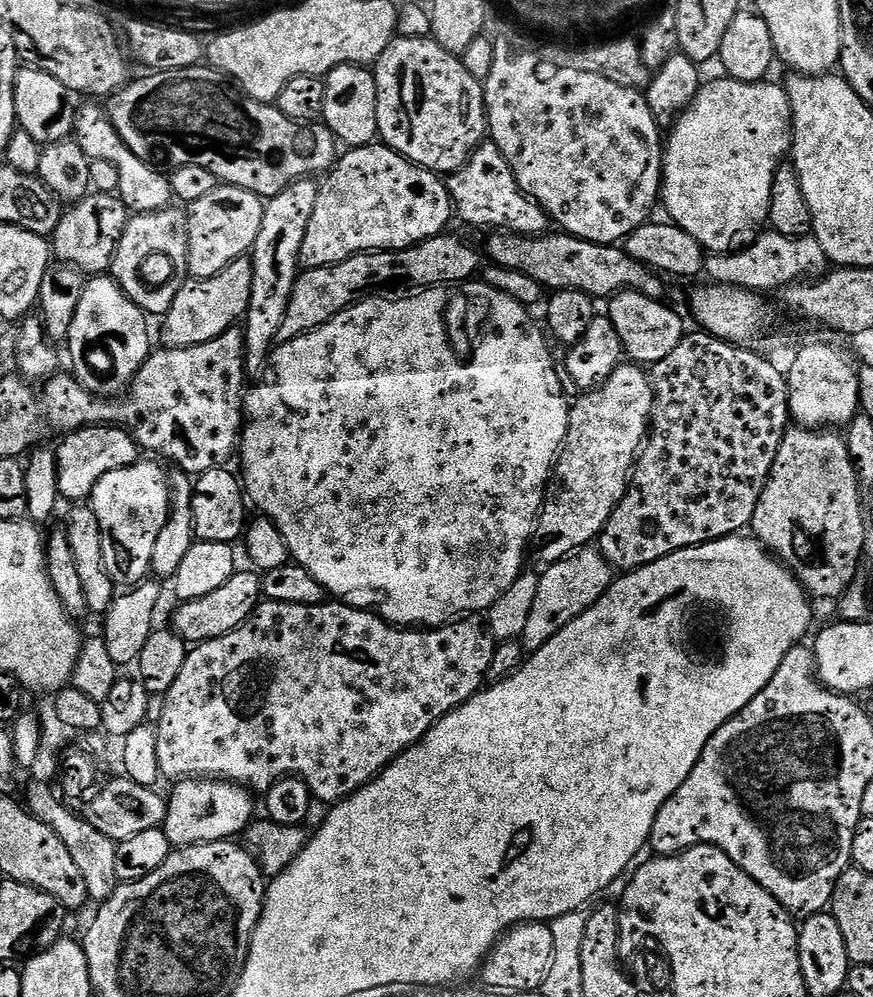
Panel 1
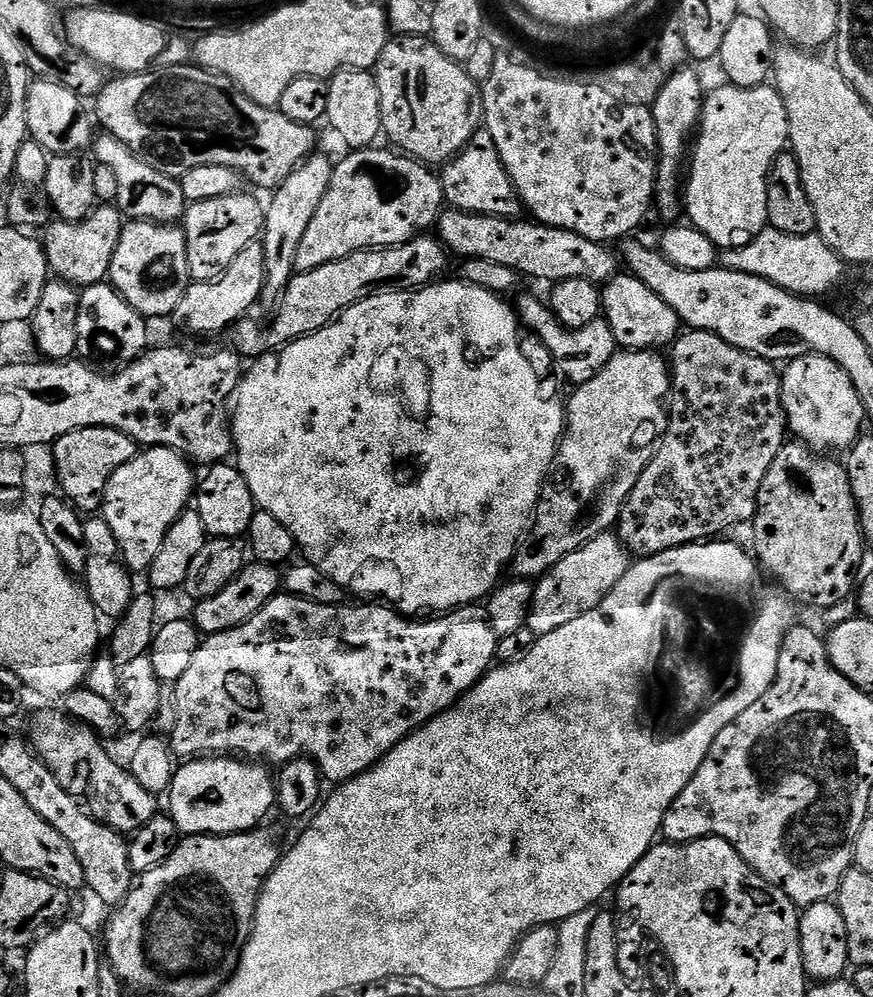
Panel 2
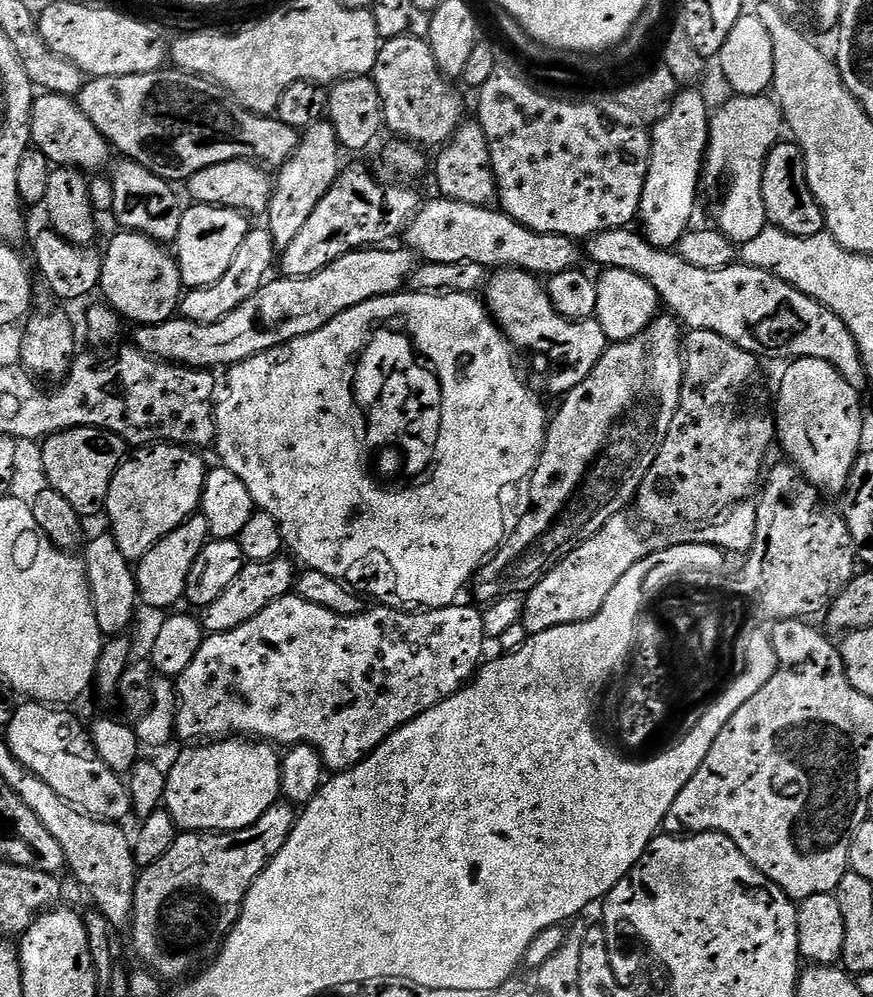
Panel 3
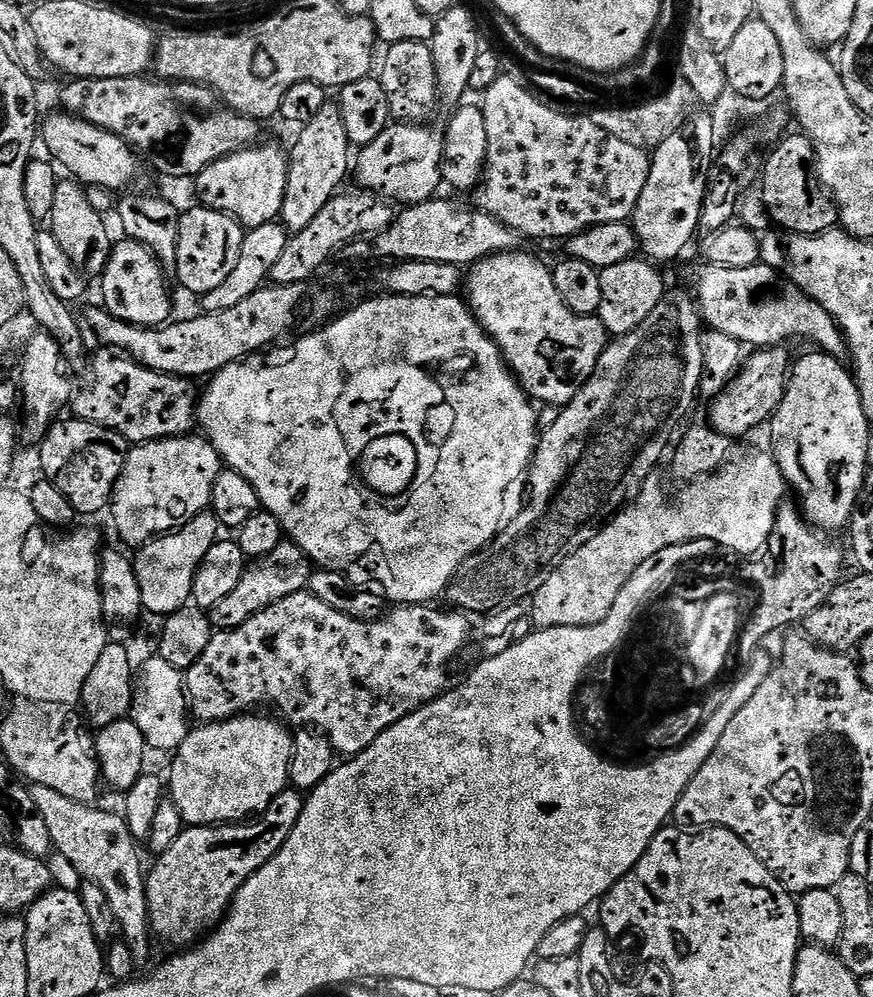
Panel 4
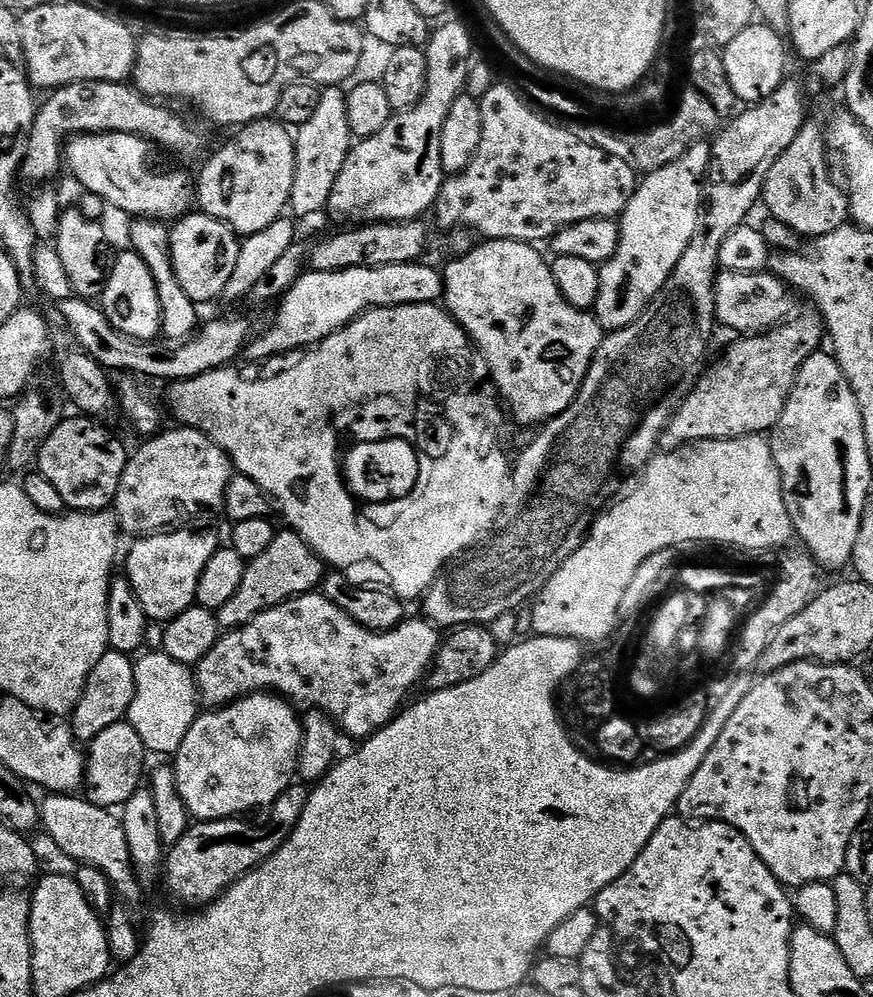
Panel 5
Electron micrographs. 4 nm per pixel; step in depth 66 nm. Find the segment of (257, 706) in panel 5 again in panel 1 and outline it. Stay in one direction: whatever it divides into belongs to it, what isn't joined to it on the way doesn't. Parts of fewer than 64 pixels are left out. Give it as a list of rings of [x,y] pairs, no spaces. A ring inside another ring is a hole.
[[[189,778],[179,781],[173,788],[176,789],[172,796],[167,797],[168,813],[162,825],[173,849],[215,840],[232,840],[239,837],[254,819],[254,796],[243,784],[215,778]]]

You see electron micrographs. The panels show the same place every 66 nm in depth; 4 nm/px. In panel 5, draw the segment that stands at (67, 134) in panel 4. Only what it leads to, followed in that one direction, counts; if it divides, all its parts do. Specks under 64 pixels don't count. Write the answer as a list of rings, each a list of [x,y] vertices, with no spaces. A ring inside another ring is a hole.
[[[128,130],[77,134],[67,141],[66,164],[72,167],[83,191],[98,194],[98,198],[105,200],[115,211],[117,208],[120,212],[129,212],[132,218],[175,222],[193,207],[194,180],[187,171],[181,176],[172,176],[172,180],[152,176],[152,170],[159,165],[154,151],[154,144]]]

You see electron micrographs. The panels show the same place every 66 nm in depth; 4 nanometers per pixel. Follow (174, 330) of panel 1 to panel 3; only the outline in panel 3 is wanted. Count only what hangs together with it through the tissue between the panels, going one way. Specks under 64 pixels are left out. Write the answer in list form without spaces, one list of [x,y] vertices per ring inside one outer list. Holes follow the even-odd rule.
[[[253,227],[246,234],[242,246],[238,246],[238,254],[234,262],[230,262],[230,270],[226,270],[221,280],[205,288],[193,288],[183,293],[178,309],[179,315],[185,320],[203,324],[218,322],[220,318],[226,318],[226,314],[238,310],[238,306],[242,306],[246,298],[254,298],[254,294],[258,294],[258,290],[269,279],[268,271],[274,268],[277,260],[278,249],[267,227]]]

